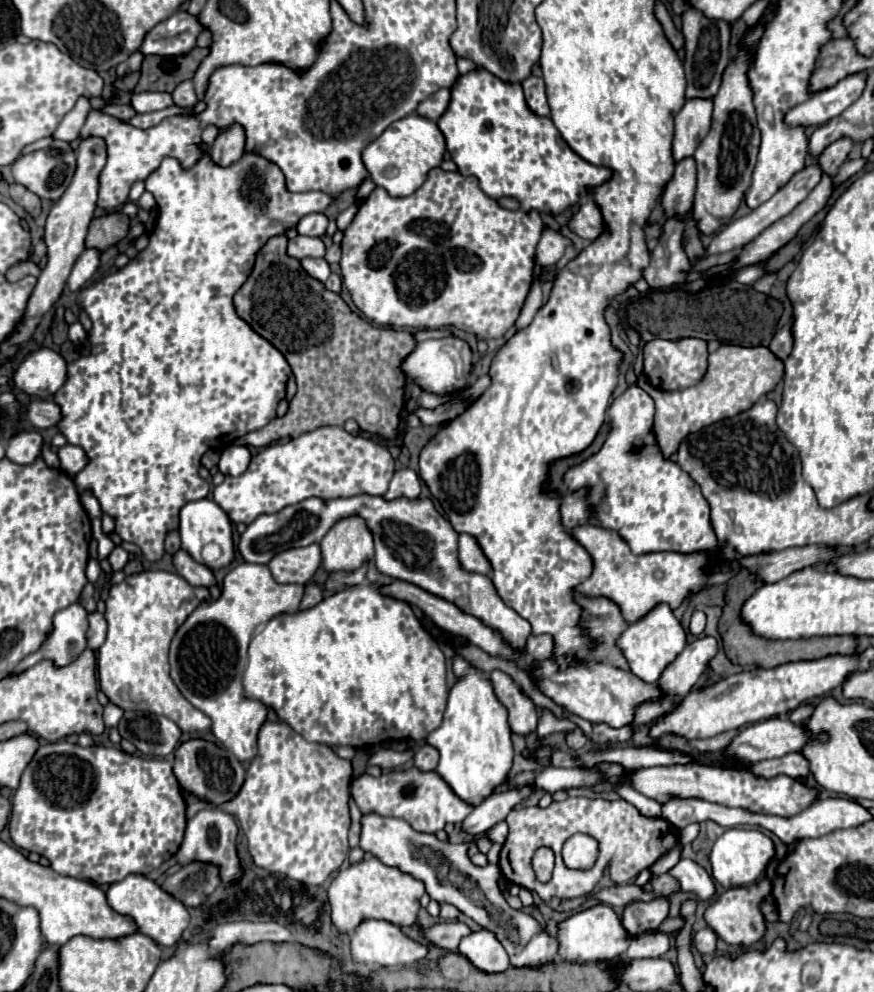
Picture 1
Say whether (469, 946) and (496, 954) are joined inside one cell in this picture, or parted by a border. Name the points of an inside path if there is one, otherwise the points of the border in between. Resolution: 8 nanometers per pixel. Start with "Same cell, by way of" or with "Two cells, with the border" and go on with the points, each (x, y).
Same cell, by way of (483, 951)

